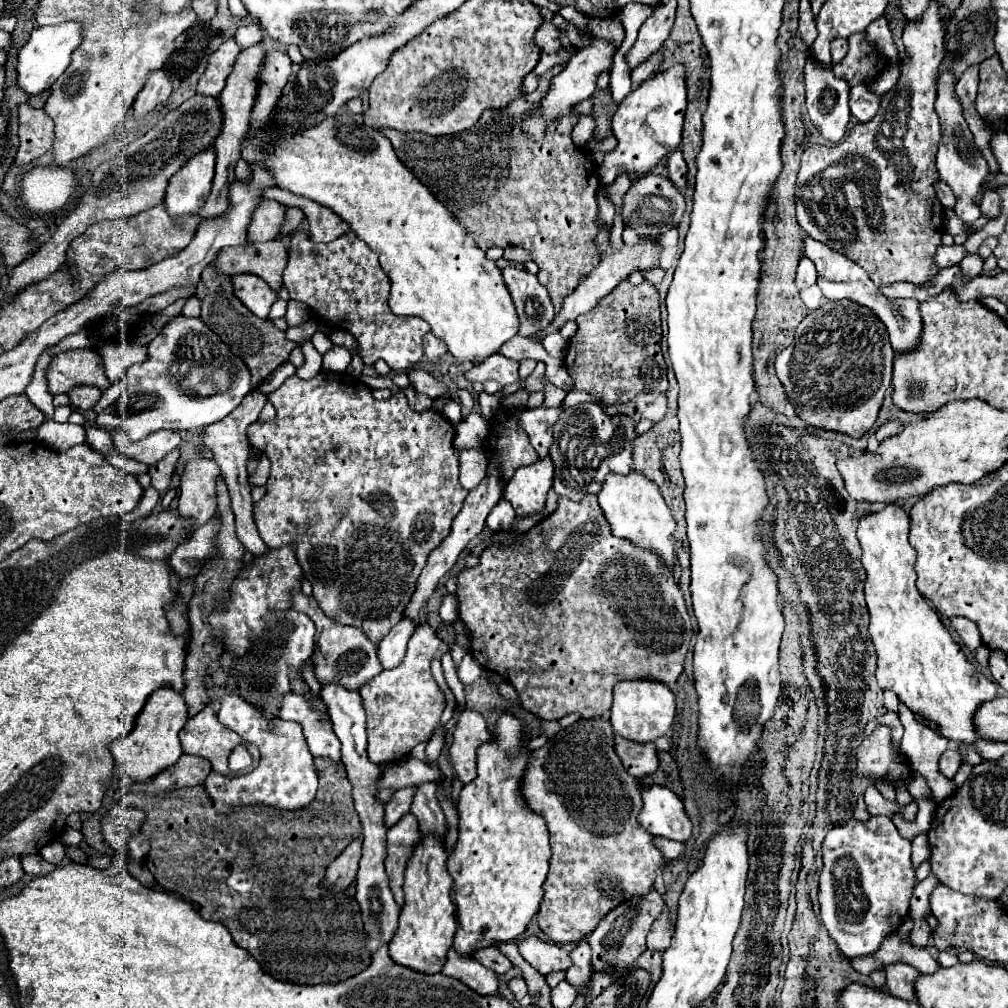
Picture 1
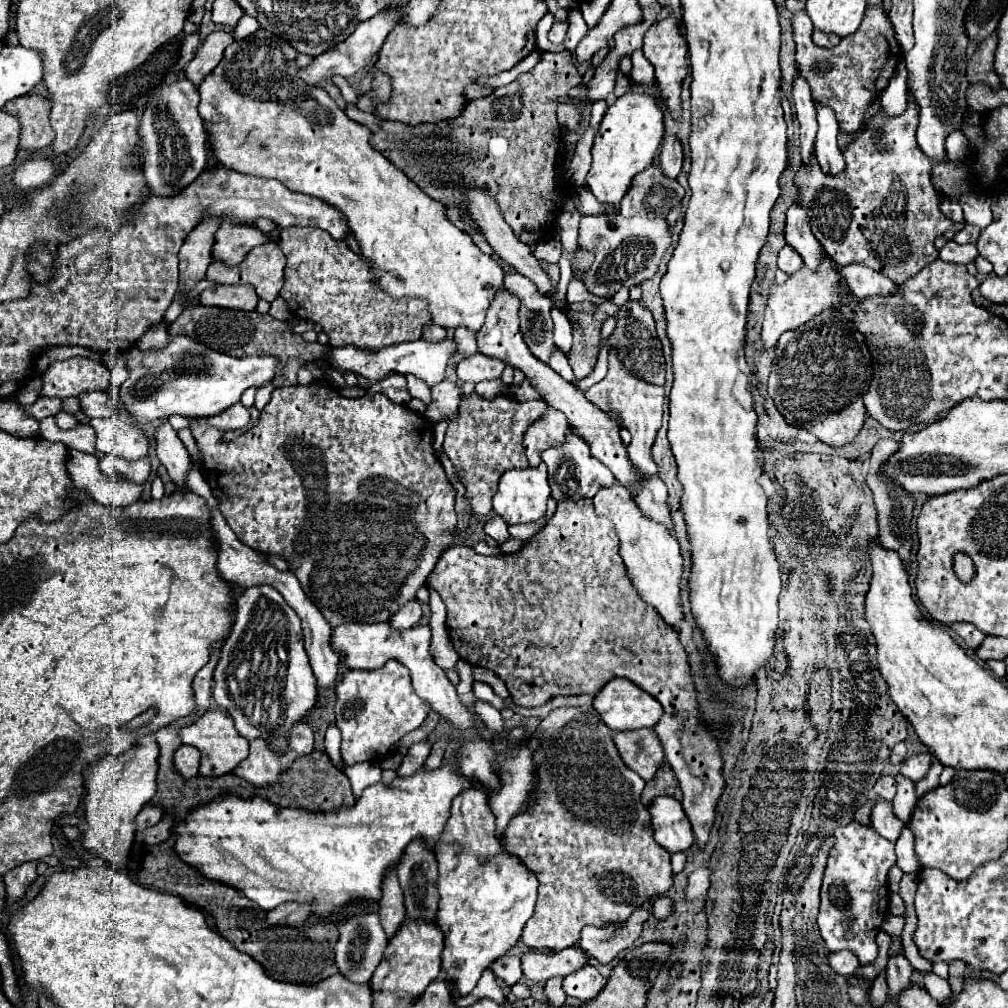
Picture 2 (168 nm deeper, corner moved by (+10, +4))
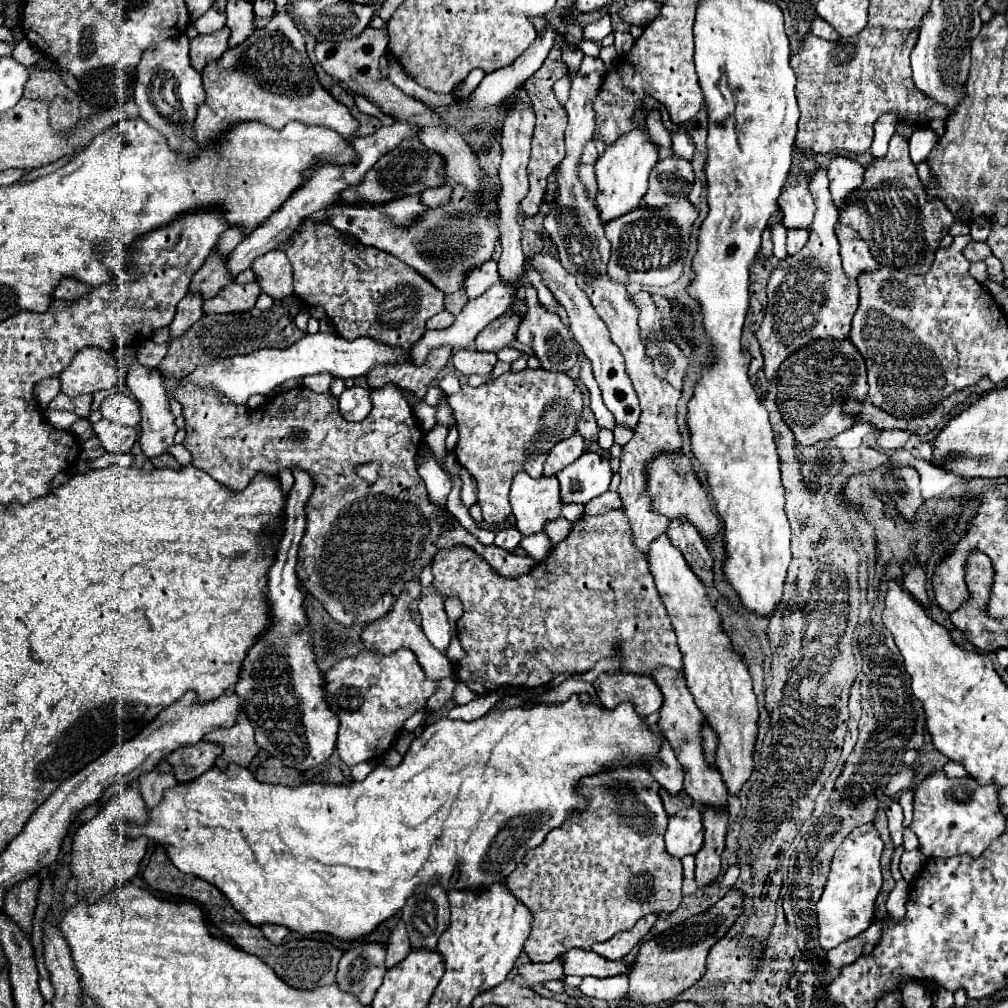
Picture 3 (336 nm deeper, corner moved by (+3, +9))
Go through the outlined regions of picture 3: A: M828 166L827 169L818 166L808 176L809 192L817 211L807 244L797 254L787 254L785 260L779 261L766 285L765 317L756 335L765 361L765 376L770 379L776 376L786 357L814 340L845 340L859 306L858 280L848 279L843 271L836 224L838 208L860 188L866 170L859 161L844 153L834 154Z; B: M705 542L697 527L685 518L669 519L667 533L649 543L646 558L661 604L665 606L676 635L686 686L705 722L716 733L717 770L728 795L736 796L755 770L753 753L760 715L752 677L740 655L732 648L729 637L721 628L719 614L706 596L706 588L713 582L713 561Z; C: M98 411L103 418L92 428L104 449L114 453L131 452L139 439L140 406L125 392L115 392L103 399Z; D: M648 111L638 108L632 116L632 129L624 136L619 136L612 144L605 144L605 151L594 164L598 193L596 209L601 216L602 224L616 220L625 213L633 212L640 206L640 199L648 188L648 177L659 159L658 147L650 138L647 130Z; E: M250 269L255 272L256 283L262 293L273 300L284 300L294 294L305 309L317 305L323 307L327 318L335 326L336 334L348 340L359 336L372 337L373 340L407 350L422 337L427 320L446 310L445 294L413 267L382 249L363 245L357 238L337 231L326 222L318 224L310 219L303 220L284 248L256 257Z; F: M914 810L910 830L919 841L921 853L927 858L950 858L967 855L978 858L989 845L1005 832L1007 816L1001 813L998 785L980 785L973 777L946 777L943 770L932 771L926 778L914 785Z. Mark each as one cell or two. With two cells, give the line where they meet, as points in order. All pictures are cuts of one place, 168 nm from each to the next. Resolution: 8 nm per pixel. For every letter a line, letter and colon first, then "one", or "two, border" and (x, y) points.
A: two, border (827, 169), (829, 192), (833, 202), (838, 207)
B: two, border (666, 533), (667, 537), (678, 548), (692, 572), (706, 587)
C: two, border (103, 418), (109, 418), (120, 424), (138, 429)
D: one
E: two, border (284, 248), (284, 253), (292, 270), (294, 293)
F: one

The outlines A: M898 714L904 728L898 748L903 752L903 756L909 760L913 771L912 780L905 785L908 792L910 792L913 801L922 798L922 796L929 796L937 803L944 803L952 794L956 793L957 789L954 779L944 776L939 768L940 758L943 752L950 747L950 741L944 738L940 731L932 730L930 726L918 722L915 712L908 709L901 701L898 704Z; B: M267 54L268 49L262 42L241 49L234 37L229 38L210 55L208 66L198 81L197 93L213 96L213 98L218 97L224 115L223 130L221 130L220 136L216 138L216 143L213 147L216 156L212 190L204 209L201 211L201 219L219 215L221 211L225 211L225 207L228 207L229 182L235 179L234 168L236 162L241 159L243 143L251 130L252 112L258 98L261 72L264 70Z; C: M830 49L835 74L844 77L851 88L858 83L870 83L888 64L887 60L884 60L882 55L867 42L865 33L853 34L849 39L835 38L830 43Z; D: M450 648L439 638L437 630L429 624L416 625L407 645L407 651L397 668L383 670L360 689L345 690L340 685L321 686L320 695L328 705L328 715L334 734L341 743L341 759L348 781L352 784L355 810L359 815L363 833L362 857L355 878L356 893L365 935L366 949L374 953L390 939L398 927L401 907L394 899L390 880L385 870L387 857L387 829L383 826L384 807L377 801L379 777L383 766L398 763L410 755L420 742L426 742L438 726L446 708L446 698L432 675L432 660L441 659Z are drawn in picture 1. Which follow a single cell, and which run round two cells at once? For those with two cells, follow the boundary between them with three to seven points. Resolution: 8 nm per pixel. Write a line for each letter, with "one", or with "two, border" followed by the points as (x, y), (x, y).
A: two, border (913, 773), (917, 773), (922, 778), (931, 796)
B: two, border (241, 49), (236, 55), (231, 71), (227, 75), (225, 85), (218, 97)
C: two, border (849, 39), (848, 50), (844, 59), (834, 64)
D: two, border (357, 691), (365, 714), (367, 757), (372, 762), (382, 766)

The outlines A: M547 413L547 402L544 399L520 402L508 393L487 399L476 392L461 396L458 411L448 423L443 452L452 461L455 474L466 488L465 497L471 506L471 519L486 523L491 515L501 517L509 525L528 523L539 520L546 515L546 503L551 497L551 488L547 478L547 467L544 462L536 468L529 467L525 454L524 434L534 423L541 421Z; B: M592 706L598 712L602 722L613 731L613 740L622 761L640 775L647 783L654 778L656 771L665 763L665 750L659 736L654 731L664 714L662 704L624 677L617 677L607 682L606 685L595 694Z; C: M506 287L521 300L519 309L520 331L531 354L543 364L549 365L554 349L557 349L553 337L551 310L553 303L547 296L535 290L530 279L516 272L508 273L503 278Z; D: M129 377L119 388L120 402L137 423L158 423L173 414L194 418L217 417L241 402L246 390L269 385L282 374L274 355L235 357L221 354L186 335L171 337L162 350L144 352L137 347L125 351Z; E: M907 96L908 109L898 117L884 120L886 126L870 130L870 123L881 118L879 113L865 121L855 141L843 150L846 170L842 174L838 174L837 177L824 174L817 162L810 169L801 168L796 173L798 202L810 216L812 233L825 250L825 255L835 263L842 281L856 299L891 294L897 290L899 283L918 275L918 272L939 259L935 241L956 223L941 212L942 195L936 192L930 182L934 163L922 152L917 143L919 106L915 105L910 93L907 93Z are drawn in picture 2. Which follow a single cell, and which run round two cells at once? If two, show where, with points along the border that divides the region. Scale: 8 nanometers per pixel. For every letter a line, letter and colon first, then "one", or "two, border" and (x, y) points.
A: two, border (528, 467), (510, 468), (499, 478), (492, 497), (494, 513)
B: two, border (652, 728), (642, 727), (632, 730), (613, 731)
C: one
D: one
E: two, border (837, 267), (840, 264), (845, 265), (851, 262), (859, 262), (883, 273), (897, 284)

